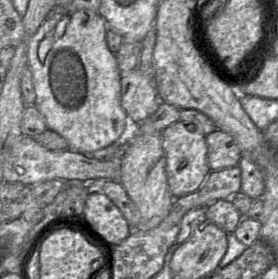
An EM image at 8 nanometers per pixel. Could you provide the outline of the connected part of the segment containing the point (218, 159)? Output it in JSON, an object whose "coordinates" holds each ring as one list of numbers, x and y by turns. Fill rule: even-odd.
{"coordinates":[[215,130,206,136,207,161,211,171,238,166,241,150,234,138,222,130]]}

